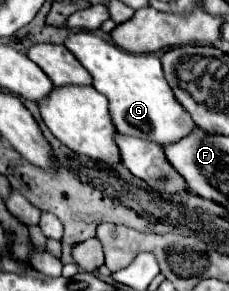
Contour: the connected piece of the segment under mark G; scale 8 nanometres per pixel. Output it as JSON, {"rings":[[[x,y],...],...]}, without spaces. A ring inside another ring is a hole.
{"rings":[[[85,30],[67,38],[65,46],[89,70],[95,90],[107,96],[111,118],[115,120],[115,128],[119,134],[167,146],[195,130],[191,114],[179,104],[179,100],[175,100],[175,94],[171,92],[171,86],[163,76],[161,60],[155,54],[125,52],[119,46]]]}

